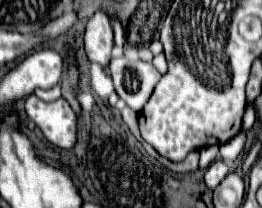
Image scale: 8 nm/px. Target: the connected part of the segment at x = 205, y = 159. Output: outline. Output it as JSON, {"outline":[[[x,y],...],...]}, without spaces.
{"outline":[[[211,145],[203,147],[199,150],[200,159],[199,159],[199,169],[207,169],[209,165],[216,160],[217,156],[219,158],[219,146]]]}

